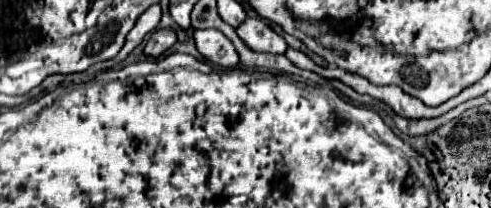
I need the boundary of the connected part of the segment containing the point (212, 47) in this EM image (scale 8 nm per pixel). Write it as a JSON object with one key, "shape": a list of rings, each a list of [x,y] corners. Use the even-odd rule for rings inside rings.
{"shape":[[[202,29],[202,31],[194,31],[194,39],[196,39],[196,47],[198,51],[212,63],[222,65],[222,67],[234,67],[238,65],[238,55],[236,49],[232,47],[232,41],[228,41],[228,37],[222,31],[216,29]]]}

